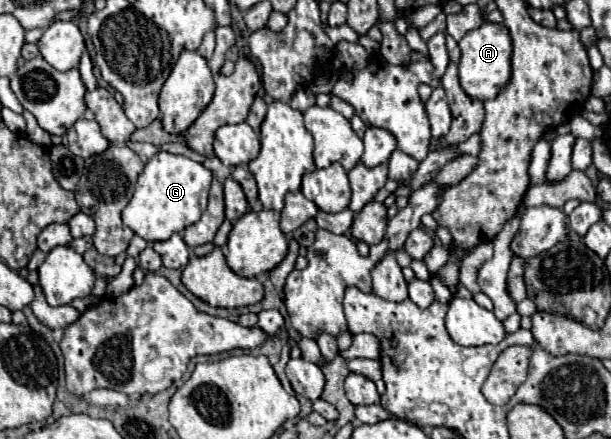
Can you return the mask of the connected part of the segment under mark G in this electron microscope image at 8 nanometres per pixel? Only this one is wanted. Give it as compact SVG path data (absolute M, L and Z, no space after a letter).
M158 151L138 177L136 191L122 211L122 221L148 243L166 241L174 233L182 233L188 225L200 221L202 213L206 211L210 183L212 173L202 163L196 163L184 155Z

